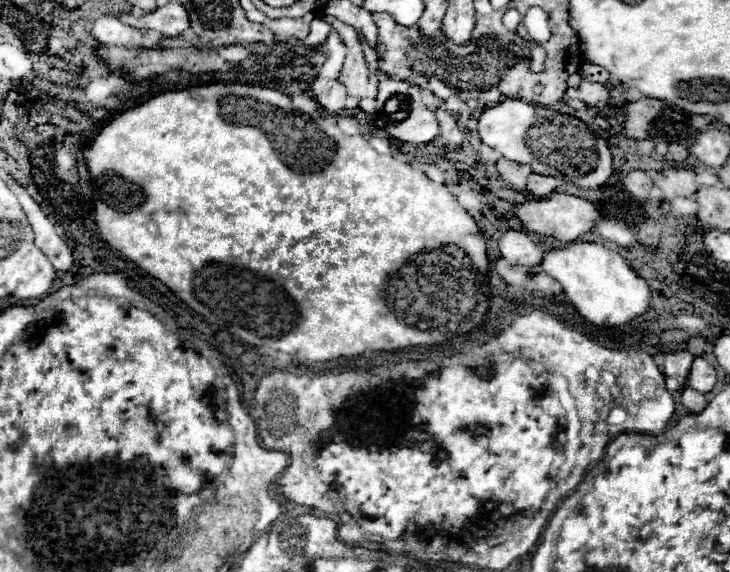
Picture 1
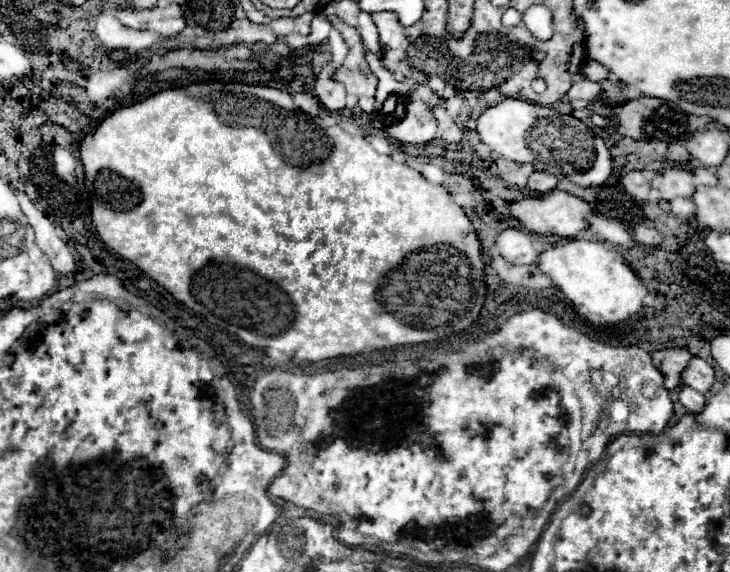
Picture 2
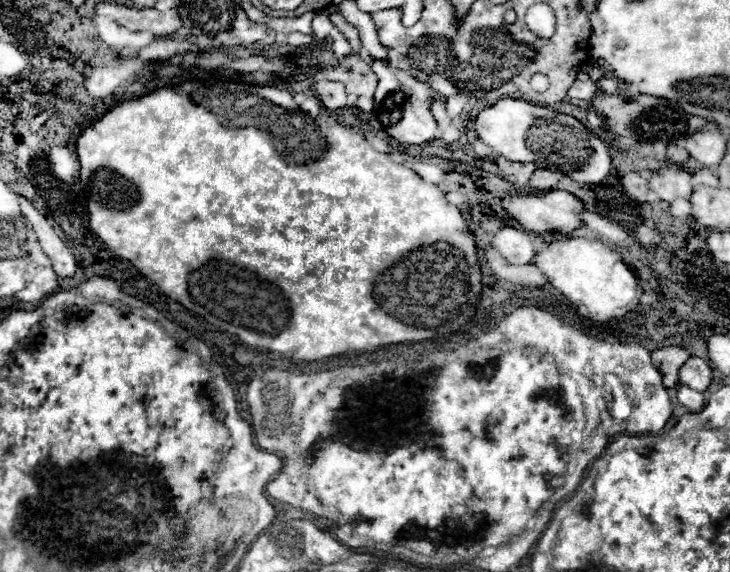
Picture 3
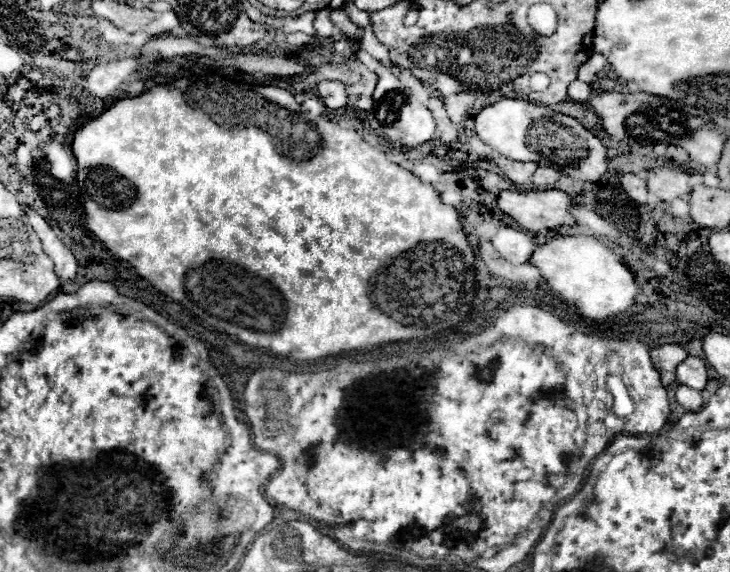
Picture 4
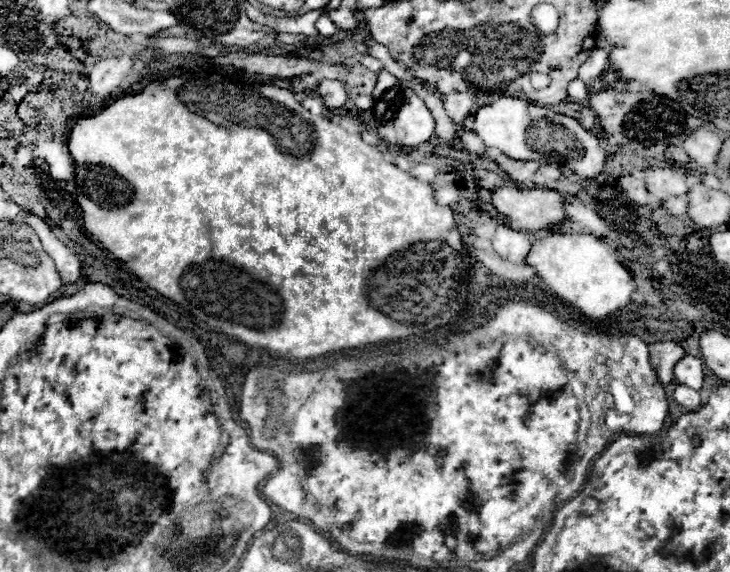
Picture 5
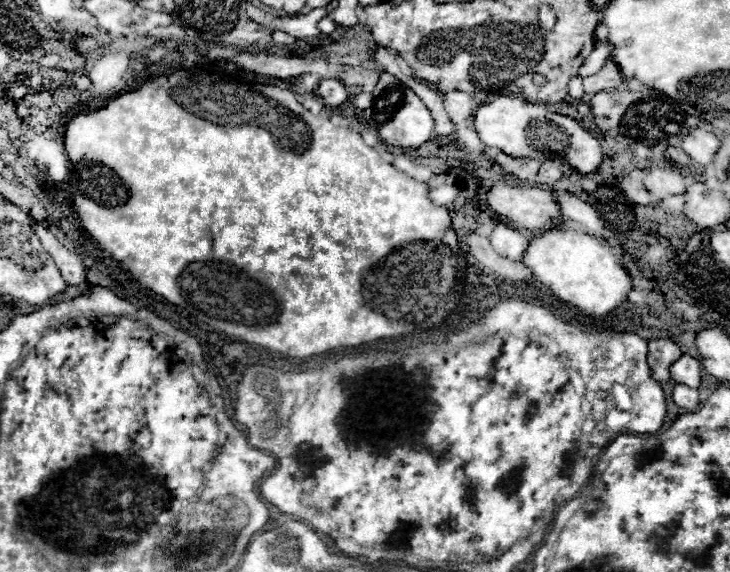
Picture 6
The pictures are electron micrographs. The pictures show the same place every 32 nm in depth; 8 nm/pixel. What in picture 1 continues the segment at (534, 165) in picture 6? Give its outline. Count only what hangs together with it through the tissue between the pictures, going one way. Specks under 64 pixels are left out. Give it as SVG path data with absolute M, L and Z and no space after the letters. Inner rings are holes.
M498 160L498 174L500 178L510 184L516 190L524 190L526 188L526 180L532 174L532 168L528 164L518 164L518 162L510 162L510 160Z

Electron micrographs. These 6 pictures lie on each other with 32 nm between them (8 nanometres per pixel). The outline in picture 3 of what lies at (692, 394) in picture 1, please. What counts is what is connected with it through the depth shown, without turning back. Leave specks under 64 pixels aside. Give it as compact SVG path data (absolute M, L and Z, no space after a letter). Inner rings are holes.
M678 386L678 402L686 406L690 412L698 412L704 408L704 394L688 386Z

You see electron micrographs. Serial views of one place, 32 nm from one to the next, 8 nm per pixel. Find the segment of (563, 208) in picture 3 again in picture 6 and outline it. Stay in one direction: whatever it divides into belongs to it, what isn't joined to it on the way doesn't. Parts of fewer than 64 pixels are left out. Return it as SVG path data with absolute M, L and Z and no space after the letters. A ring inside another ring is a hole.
M498 182L488 192L488 204L526 230L540 230L560 218L560 206L552 192L540 188L510 188Z

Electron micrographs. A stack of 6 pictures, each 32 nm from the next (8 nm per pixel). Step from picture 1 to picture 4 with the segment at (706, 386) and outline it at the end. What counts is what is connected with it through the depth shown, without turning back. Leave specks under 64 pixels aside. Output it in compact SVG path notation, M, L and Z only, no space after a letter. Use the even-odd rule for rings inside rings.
M688 356L676 370L676 382L684 386L694 386L694 390L704 390L708 382L708 368L702 358Z

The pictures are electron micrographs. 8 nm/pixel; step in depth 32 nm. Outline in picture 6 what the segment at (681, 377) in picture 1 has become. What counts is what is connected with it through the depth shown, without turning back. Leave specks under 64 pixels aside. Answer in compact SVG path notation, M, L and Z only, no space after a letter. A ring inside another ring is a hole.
M650 340L648 342L648 364L658 382L668 382L670 364L678 360L684 352L676 344L668 344L668 340Z

